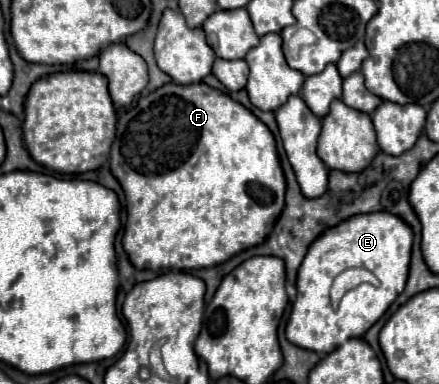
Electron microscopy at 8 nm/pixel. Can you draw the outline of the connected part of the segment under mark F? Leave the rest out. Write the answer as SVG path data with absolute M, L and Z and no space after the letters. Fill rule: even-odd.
M165 83L161 89L155 89L143 97L137 99L131 107L119 111L117 121L117 137L111 147L111 173L117 177L125 191L127 199L127 223L125 223L125 235L123 235L123 247L131 259L131 263L137 269L175 269L175 271L189 271L189 269L201 269L201 267L213 267L219 265L239 251L263 243L263 239L273 231L273 225L277 217L281 215L281 209L285 207L285 175L277 157L275 149L275 137L269 131L269 127L257 119L247 107L243 107L239 101L231 99L227 93L221 93L207 83L193 83L193 85L177 85L177 83Z

